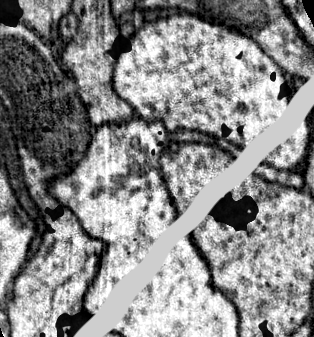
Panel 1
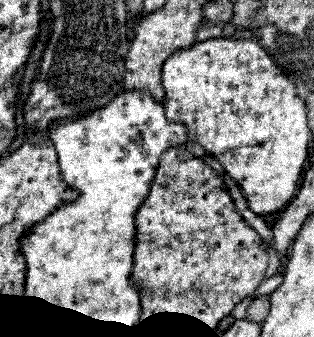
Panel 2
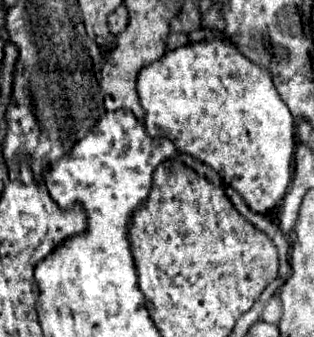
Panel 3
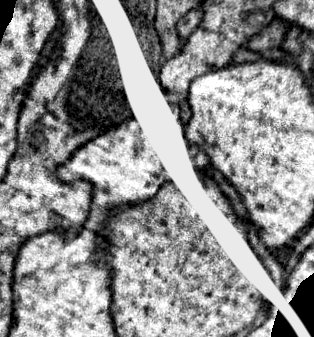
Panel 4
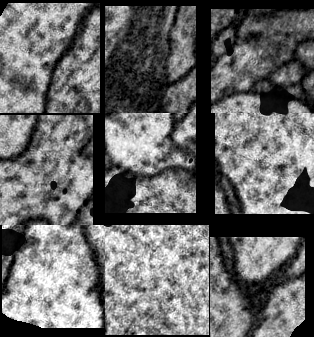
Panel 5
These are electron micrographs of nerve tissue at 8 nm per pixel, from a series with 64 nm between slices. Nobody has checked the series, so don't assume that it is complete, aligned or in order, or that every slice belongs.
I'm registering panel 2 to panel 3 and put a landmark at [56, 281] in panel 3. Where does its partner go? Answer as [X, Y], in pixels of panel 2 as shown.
[48, 248]

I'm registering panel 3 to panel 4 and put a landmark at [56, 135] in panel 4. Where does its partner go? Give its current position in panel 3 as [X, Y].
[42, 153]

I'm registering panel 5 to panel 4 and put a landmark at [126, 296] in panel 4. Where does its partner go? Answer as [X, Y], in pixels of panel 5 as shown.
[122, 282]

